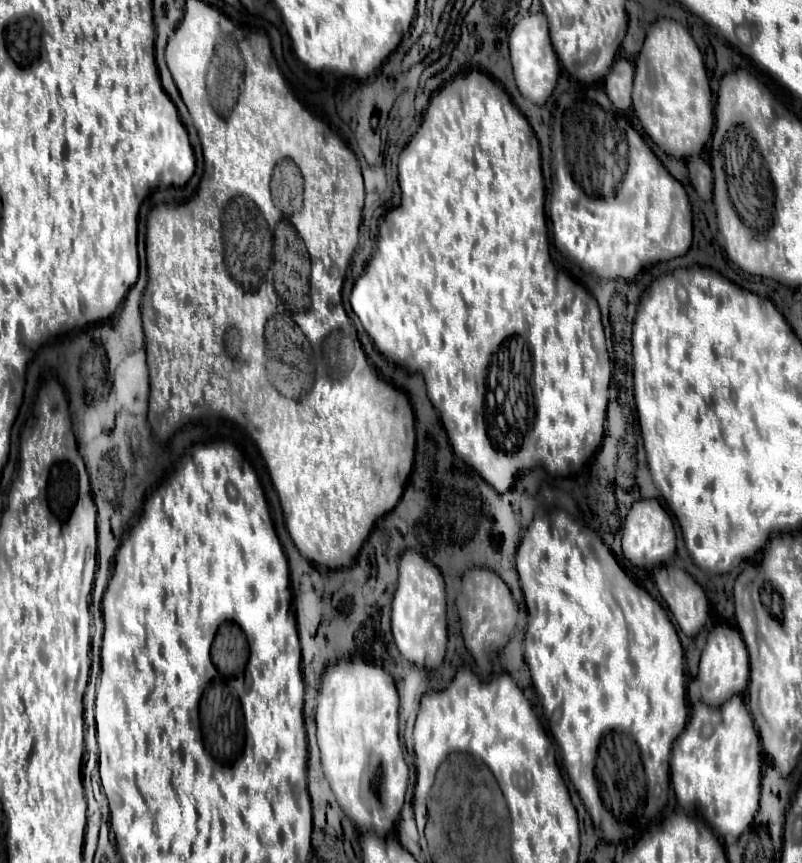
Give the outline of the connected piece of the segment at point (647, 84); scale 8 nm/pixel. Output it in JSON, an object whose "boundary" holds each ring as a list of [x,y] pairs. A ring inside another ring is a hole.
{"boundary":[[[658,19],[646,33],[646,41],[636,59],[636,75],[632,89],[632,107],[644,129],[644,133],[652,139],[652,143],[664,151],[666,155],[688,161],[692,157],[700,157],[714,127],[714,111],[712,111],[712,91],[706,77],[706,67],[702,55],[692,39],[692,35],[672,19]]]}

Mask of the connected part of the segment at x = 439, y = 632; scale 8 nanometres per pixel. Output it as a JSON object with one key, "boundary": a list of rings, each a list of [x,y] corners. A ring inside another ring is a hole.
{"boundary":[[[406,551],[400,559],[400,579],[392,601],[392,635],[400,655],[412,665],[438,669],[446,655],[446,589],[442,573],[422,555]]]}

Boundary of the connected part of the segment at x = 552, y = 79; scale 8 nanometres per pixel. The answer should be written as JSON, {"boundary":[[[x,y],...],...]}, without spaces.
{"boundary":[[[536,13],[520,19],[510,31],[508,47],[510,47],[510,63],[512,63],[512,73],[514,73],[518,91],[522,93],[522,97],[530,99],[534,105],[544,105],[546,99],[552,95],[560,75],[560,63],[550,43],[548,21],[544,13]]]}

